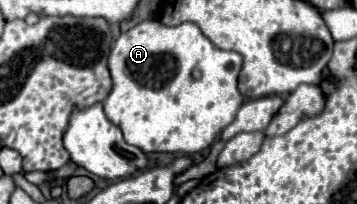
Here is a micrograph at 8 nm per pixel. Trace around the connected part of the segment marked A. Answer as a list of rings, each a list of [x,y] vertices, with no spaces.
[[[146,19],[134,25],[116,39],[108,57],[108,67],[114,85],[104,99],[104,113],[122,129],[124,139],[130,145],[136,145],[146,153],[198,153],[208,149],[222,129],[234,121],[244,103],[236,87],[242,57],[234,51],[214,47],[194,23],[168,27],[156,19]]]

